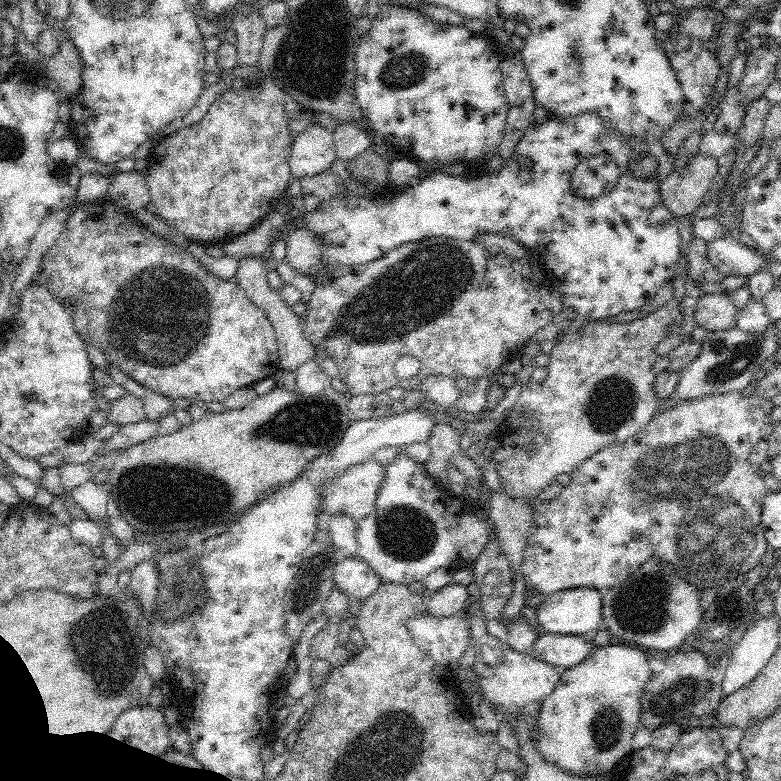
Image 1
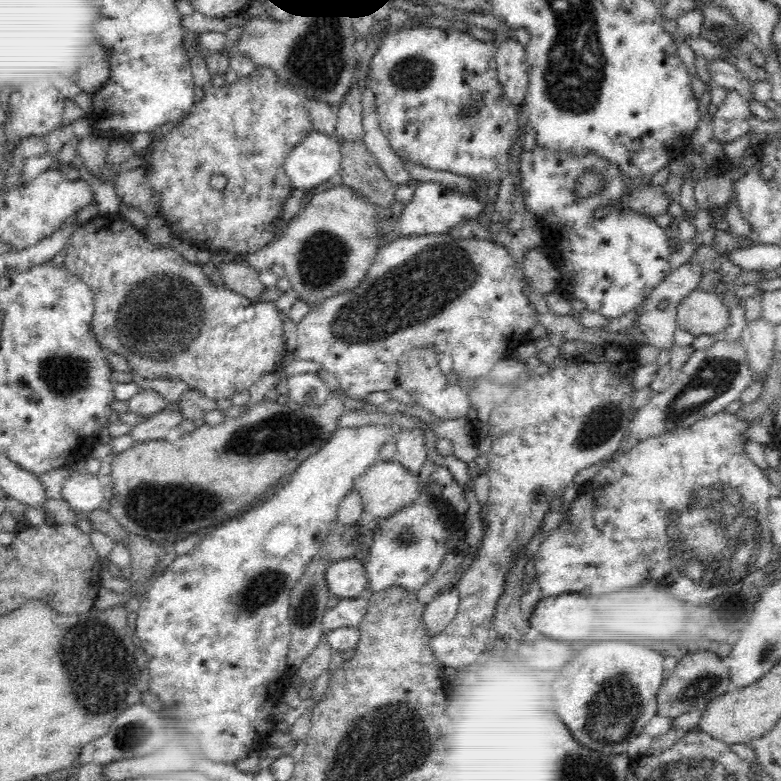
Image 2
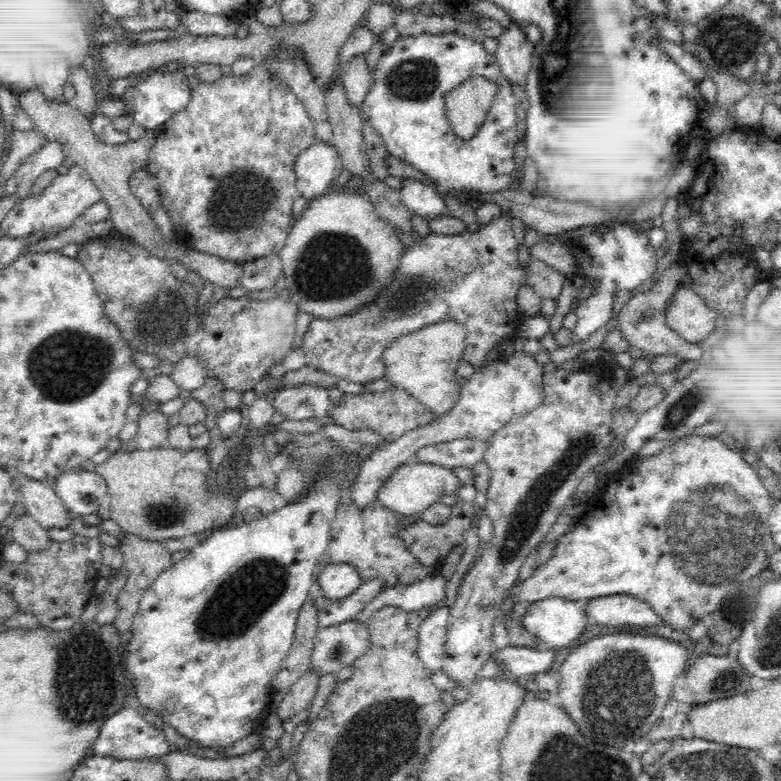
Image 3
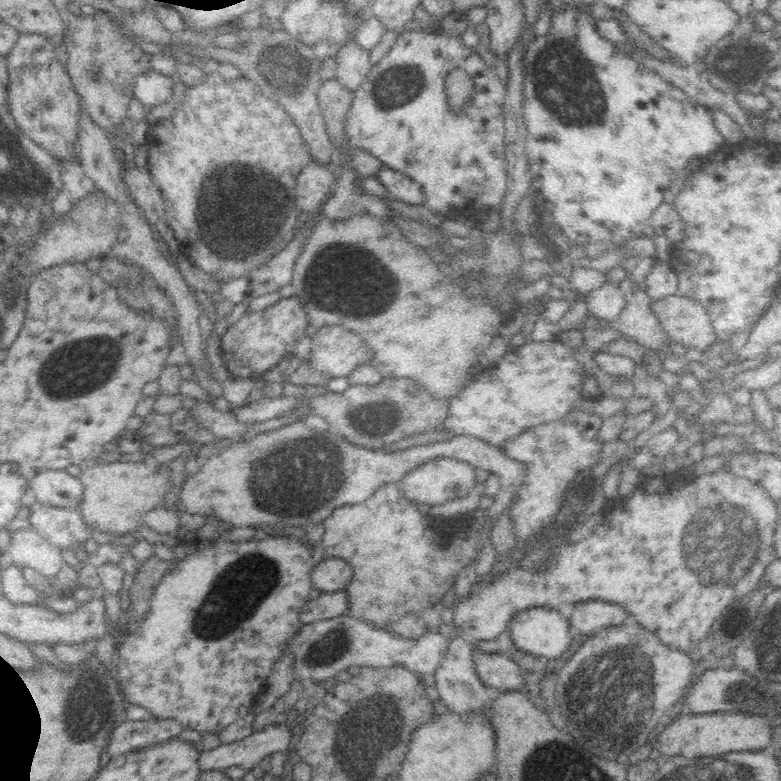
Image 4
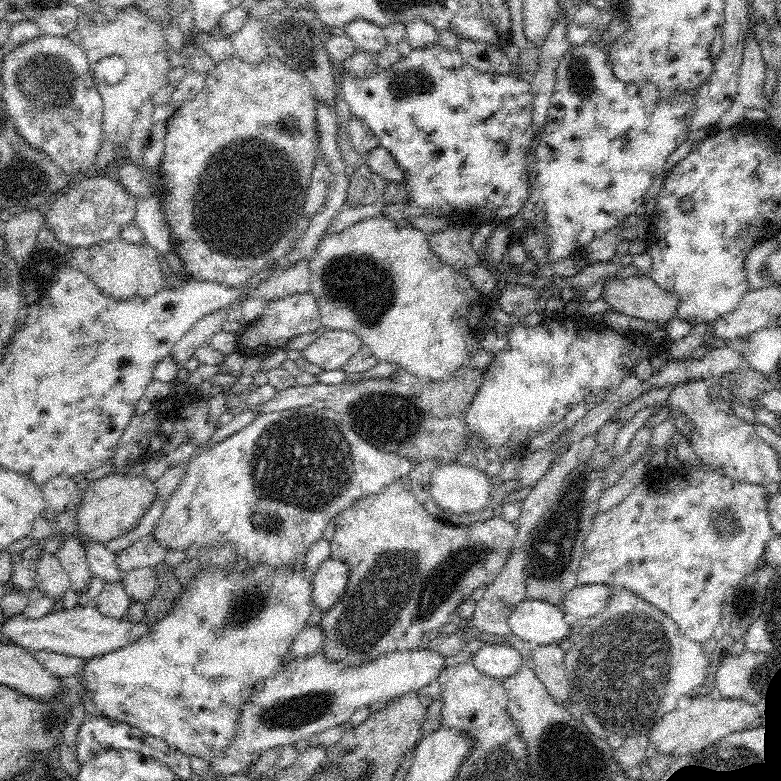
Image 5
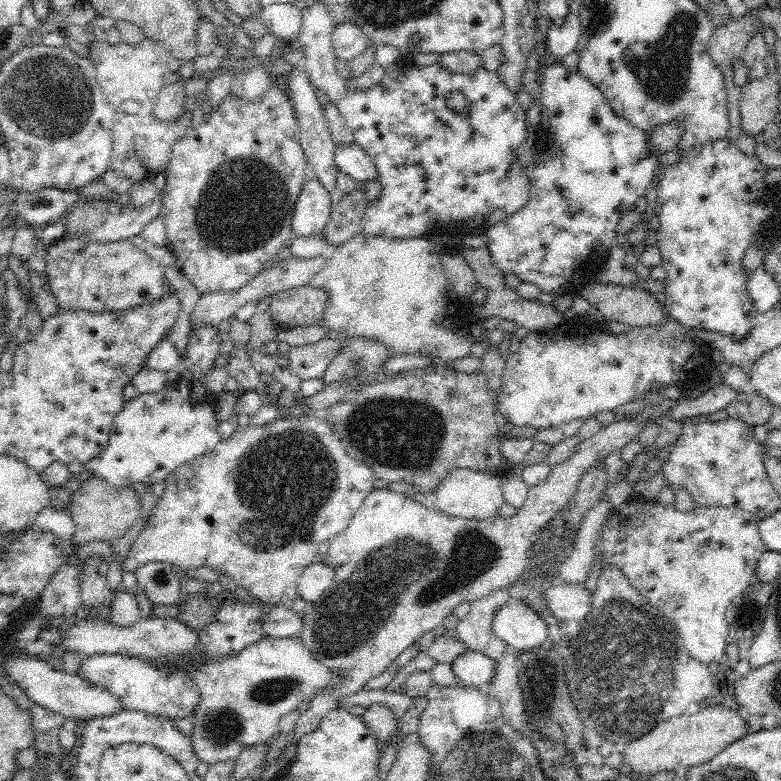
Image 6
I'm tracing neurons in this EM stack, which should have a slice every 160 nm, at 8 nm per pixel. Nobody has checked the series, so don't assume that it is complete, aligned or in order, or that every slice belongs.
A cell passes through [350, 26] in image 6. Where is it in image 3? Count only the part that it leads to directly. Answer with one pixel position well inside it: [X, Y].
[357, 76]

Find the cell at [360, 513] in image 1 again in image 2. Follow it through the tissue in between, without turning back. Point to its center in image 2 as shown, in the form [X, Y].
[387, 488]

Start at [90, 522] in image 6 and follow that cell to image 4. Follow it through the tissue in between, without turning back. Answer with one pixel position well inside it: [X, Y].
[116, 493]

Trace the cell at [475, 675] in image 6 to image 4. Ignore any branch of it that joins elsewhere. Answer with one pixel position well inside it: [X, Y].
[500, 672]

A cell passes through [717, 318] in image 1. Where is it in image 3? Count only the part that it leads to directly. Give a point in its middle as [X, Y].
[686, 314]

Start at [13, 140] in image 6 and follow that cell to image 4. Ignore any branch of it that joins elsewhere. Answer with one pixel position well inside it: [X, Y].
[43, 101]

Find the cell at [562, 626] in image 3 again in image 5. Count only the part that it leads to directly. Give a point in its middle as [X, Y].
[535, 621]

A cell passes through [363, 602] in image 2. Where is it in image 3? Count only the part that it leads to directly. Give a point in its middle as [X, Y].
[429, 594]

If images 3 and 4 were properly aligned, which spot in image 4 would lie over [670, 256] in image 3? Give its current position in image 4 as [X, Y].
[679, 263]

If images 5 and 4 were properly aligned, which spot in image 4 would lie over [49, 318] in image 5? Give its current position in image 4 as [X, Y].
[61, 331]

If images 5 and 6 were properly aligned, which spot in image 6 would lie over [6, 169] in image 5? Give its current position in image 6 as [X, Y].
[7, 179]

